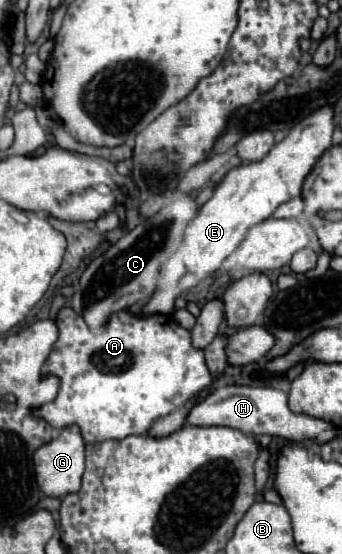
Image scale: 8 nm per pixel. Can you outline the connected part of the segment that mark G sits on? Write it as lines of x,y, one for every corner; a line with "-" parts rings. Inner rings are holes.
76,425
62,429
54,441
42,445
36,451
34,473
36,473
38,487
42,487
42,493
48,497
66,497
80,489
80,479
84,473
84,441
-
40,471
42,471
42,477
40,477

